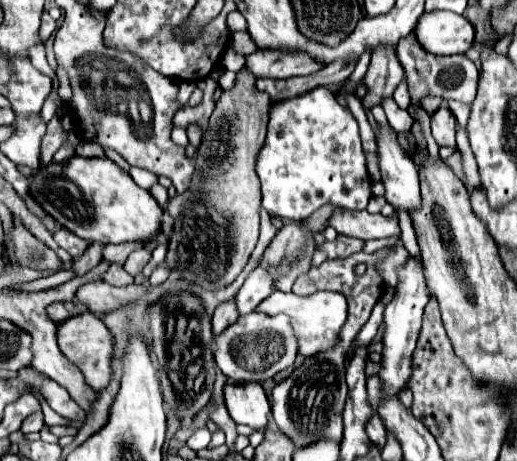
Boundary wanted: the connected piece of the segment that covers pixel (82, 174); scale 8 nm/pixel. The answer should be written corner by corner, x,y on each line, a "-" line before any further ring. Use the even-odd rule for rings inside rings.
73,156
65,164
53,162
45,168
39,168
31,178
31,196
63,228
87,240
89,244
147,244
161,232
163,208
109,158

